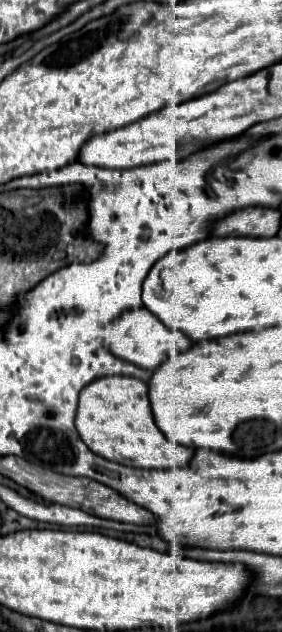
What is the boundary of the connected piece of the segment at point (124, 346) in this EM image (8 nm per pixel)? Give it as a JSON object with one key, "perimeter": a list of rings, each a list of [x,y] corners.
{"perimeter":[[[145,307],[135,309],[135,311],[127,311],[121,317],[117,317],[111,325],[109,325],[109,335],[105,339],[109,351],[113,355],[117,355],[123,361],[129,361],[137,367],[145,367],[149,371],[157,369],[163,361],[167,361],[169,351],[177,351],[182,353],[187,351],[193,343],[179,331],[175,329],[167,329],[167,325],[163,325],[151,311],[147,311]]]}

